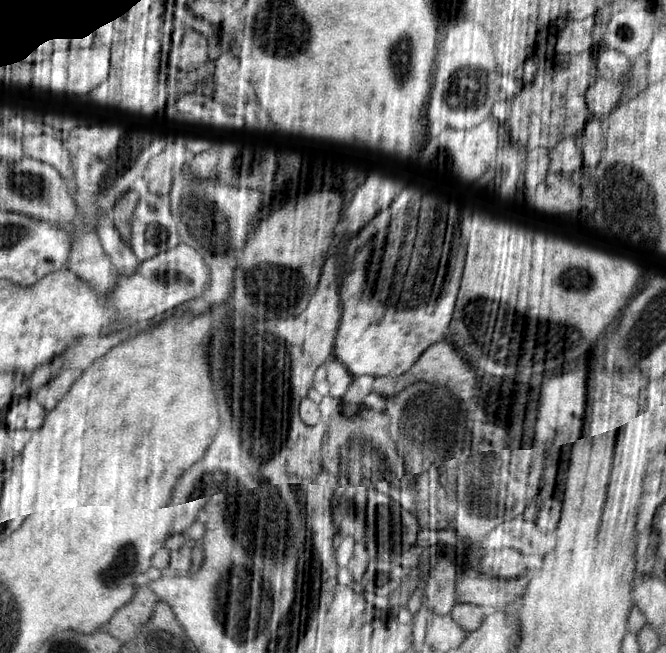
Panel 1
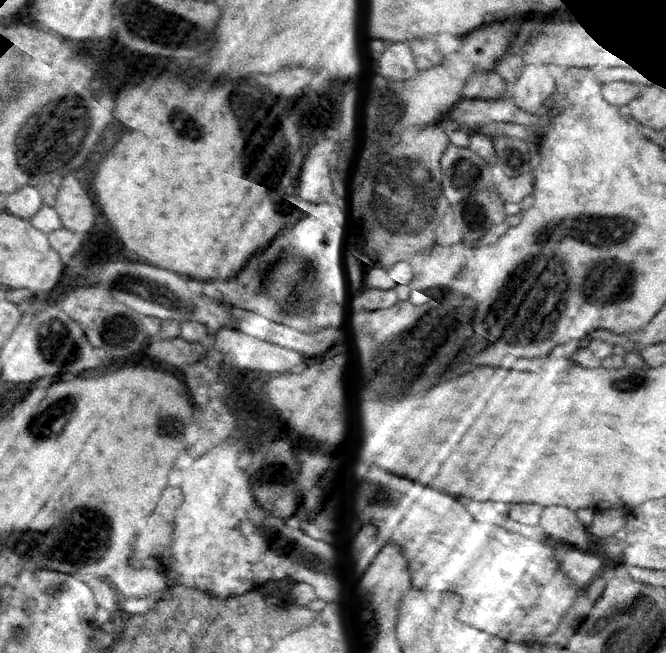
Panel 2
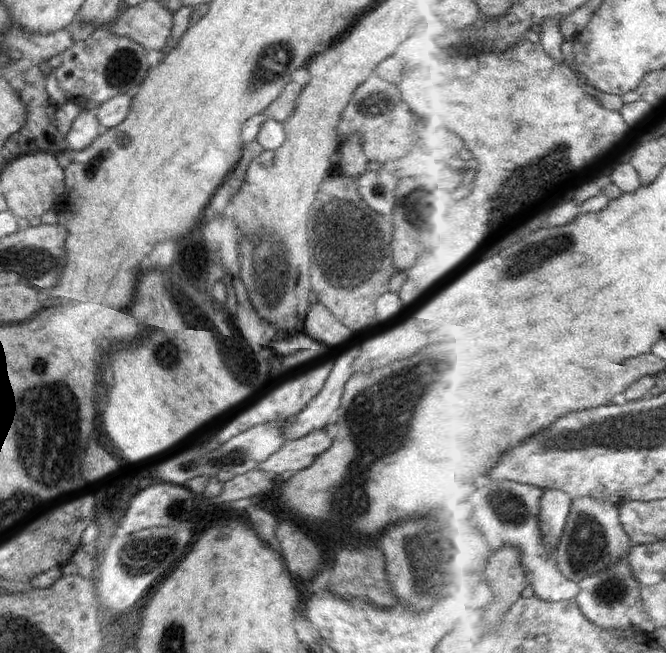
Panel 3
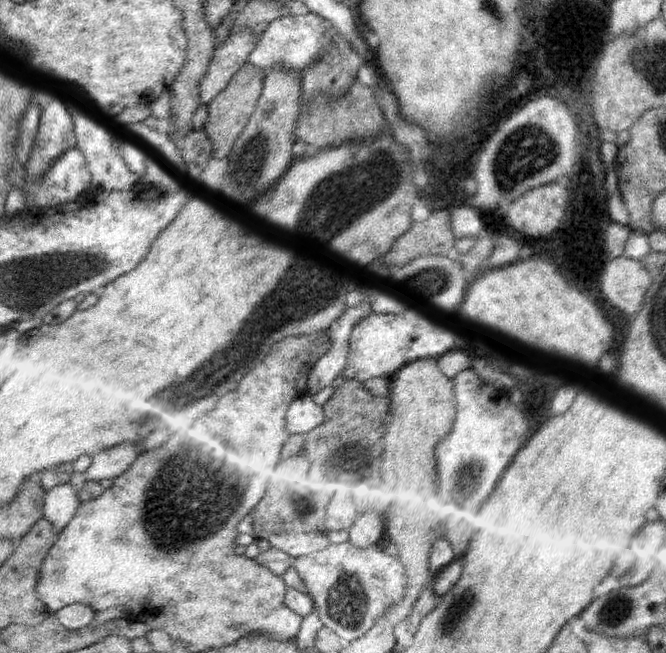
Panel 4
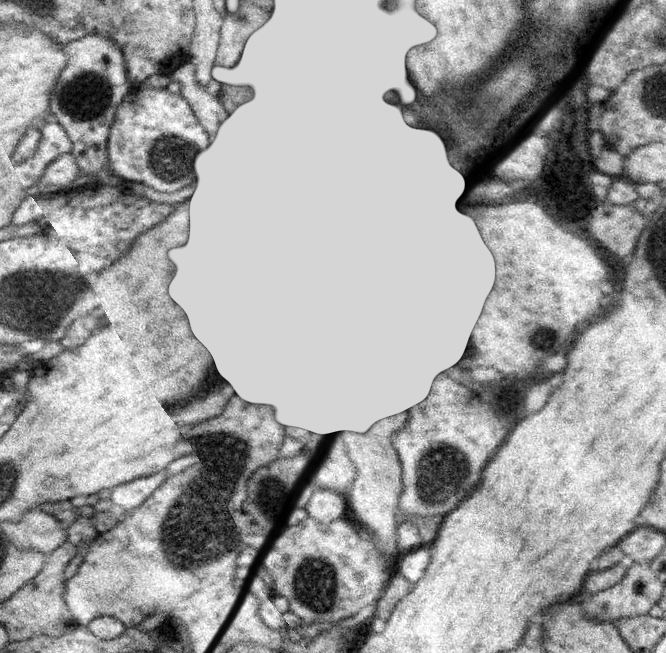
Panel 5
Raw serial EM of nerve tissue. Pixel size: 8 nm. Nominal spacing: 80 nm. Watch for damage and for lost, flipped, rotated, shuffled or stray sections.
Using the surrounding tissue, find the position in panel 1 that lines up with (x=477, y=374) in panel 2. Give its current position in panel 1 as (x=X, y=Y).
(x=218, y=422)

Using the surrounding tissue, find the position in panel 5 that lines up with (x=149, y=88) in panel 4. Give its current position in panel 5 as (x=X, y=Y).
(x=168, y=59)

